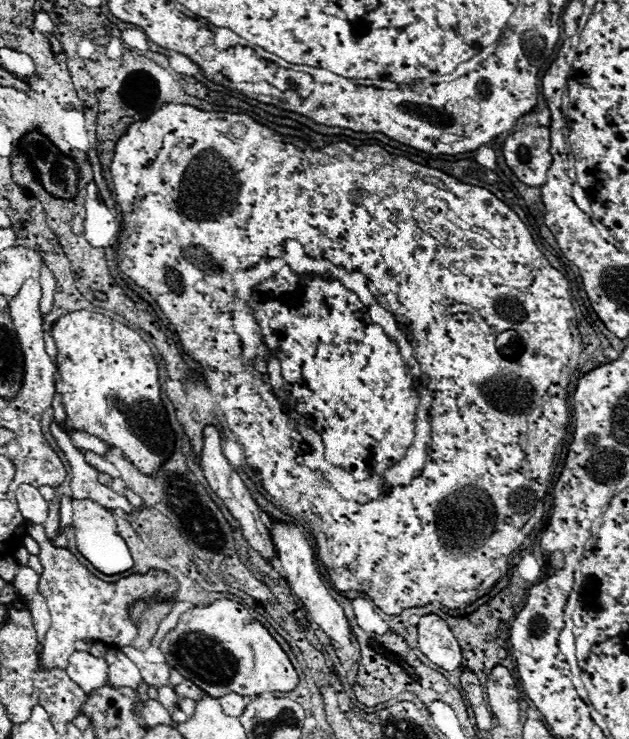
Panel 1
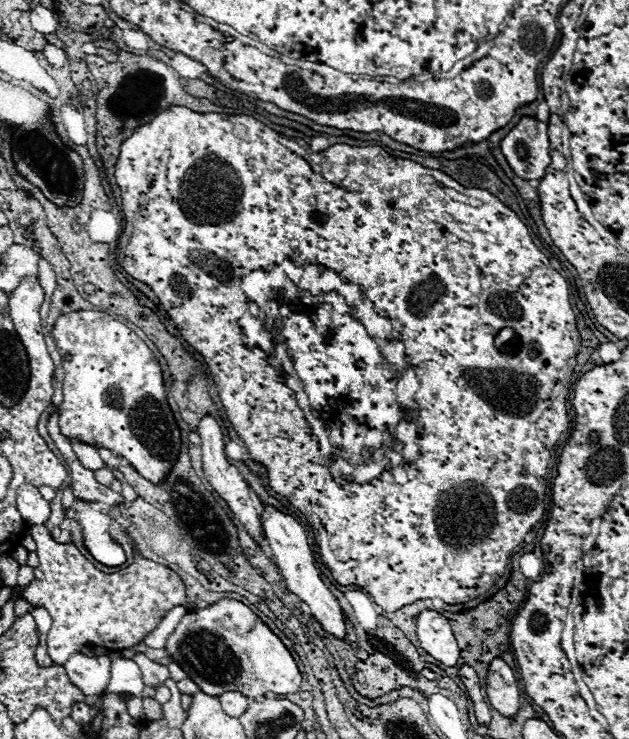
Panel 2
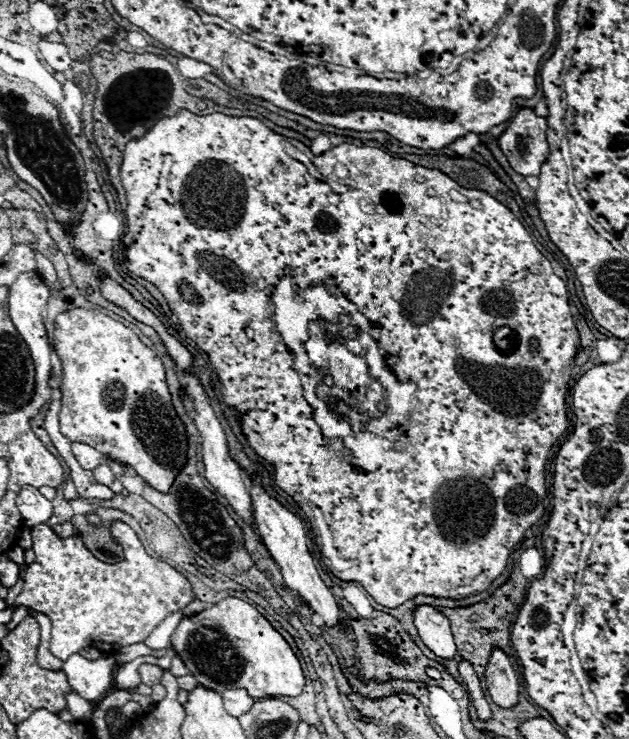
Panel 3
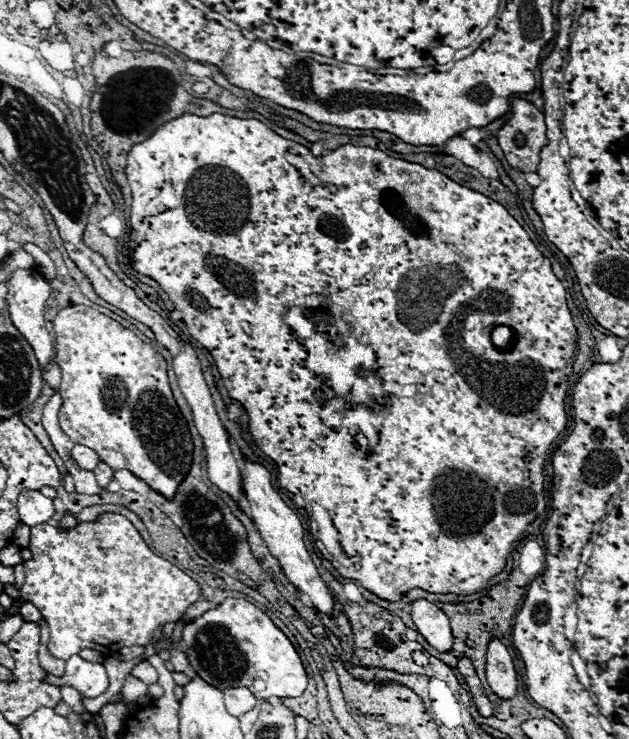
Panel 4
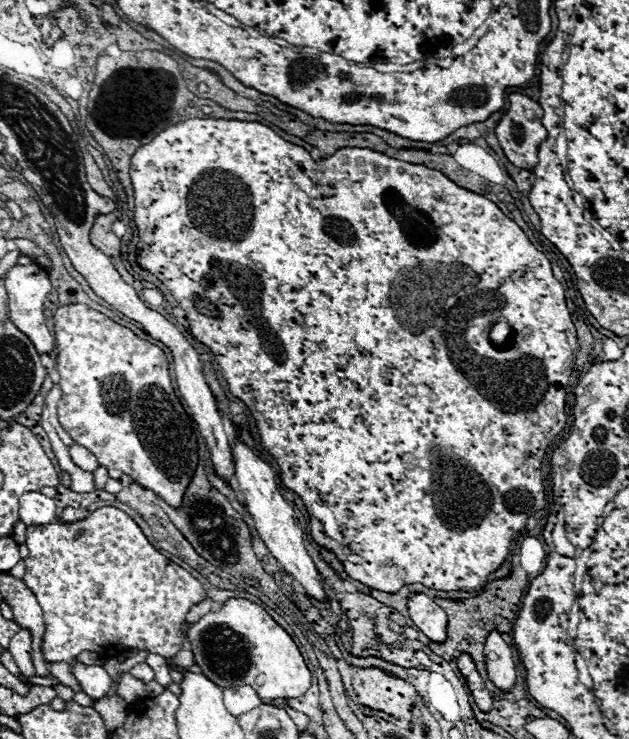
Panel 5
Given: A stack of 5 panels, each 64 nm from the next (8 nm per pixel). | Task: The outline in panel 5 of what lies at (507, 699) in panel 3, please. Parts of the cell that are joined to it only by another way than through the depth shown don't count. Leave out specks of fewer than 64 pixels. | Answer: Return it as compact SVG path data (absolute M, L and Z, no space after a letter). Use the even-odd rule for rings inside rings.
M492 630L484 642L484 656L486 656L486 668L490 680L502 688L512 688L516 680L516 666L512 660L512 648L504 642L500 632Z

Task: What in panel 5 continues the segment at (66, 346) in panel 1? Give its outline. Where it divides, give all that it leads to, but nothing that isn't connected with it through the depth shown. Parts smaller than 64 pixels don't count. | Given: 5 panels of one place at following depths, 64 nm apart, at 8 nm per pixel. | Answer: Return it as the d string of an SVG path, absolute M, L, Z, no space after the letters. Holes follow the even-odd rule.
M86 304L60 306L52 318L56 364L62 386L58 416L64 430L76 444L88 448L96 456L98 464L108 470L110 478L120 480L120 474L128 474L138 486L152 490L164 502L172 504L172 508L180 508L184 492L198 466L198 442L194 436L194 422L172 388L166 354Z

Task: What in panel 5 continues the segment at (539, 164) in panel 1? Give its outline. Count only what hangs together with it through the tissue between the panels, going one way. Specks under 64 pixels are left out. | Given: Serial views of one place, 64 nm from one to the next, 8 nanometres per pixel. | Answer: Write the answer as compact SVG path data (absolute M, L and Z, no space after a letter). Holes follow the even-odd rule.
M512 92L508 96L508 110L496 126L496 138L498 138L506 158L518 168L532 170L538 162L538 146L546 138L546 128L542 126L542 114L544 114L542 106L536 100L532 100L530 96L518 94L518 92Z

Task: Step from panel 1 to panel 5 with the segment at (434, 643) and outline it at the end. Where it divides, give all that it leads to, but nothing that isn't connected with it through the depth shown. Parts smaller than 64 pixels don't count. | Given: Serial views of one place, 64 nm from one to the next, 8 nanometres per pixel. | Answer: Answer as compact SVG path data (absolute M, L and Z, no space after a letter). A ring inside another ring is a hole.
M412 594L408 598L408 612L414 624L432 640L446 638L446 614L444 610L434 604L426 594Z

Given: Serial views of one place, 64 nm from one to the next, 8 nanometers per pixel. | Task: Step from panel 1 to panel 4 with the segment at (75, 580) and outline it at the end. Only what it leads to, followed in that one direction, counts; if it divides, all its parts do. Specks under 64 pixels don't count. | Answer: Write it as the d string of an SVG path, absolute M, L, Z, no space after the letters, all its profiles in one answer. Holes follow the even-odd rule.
M102 512L96 522L82 522L70 530L38 524L36 528L30 528L28 548L32 558L24 562L26 582L22 586L22 598L32 600L32 604L40 608L50 628L48 652L58 660L68 660L82 648L92 648L108 656L124 646L148 646L152 634L160 626L182 620L188 606L202 598L196 580L154 554L142 540L140 532L122 514Z

